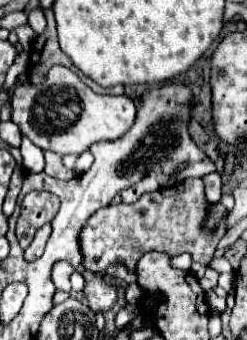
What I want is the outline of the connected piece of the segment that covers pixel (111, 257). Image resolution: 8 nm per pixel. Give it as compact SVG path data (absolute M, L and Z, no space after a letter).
M192 177L174 187L144 193L136 203L102 207L80 229L80 251L84 253L82 265L88 271L104 271L110 265L124 265L128 271L136 271L136 259L148 251L162 251L170 257L190 253L192 261L208 265L218 241L226 233L224 219L214 229L204 227L208 211L210 203L204 197L204 181Z

